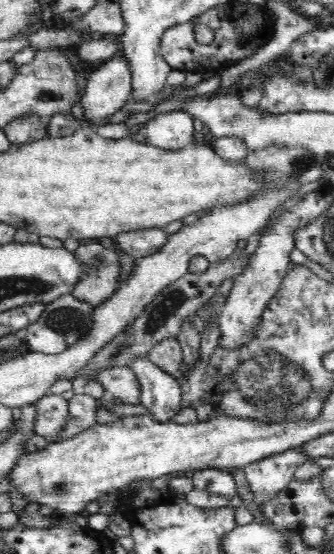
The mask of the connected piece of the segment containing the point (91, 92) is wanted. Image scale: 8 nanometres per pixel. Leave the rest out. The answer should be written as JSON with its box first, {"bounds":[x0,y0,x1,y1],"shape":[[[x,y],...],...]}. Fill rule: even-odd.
{"bounds":[82,49,132,130],"shape":[[[121,49],[87,77],[82,110],[90,124],[99,124],[94,130],[103,127],[112,114],[124,108],[132,94],[131,84],[130,67]]]}

